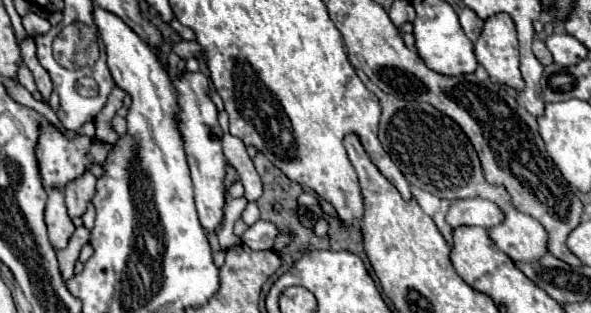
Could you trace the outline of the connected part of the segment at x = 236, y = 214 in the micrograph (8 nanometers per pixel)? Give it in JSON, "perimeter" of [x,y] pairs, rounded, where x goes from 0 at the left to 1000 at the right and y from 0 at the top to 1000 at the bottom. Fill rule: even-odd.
{"perimeter":[[[408,629],[408,636],[391,636],[391,642],[381,655],[381,700],[377,700],[377,712],[374,712],[374,725],[371,725],[371,744],[367,744],[377,802],[391,789],[391,776],[384,776],[384,738],[391,738],[394,712],[408,693],[408,681],[415,674],[415,661],[418,661],[418,636],[415,636],[415,629]]]}

